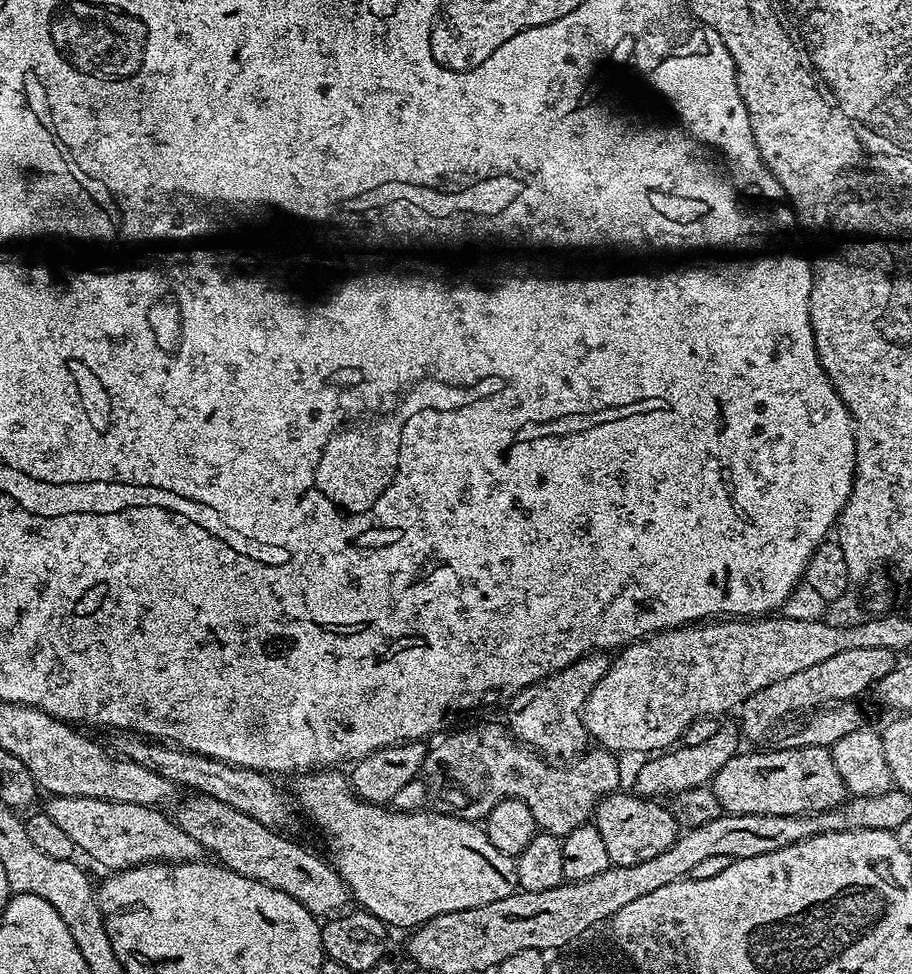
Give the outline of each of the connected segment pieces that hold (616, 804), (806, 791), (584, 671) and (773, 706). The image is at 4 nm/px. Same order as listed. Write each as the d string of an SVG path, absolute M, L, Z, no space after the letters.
M617 790L596 803L594 825L602 841L606 842L606 851L615 866L634 866L638 862L646 862L648 858L658 858L658 854L665 852L678 835L676 819L663 803L631 795L627 796L623 790Z
M776 748L771 751L741 751L718 770L710 787L725 813L806 816L844 803L844 779L838 774L829 749Z
M603 651L590 652L581 660L558 670L554 675L519 689L508 708L506 727L515 740L539 752L549 762L572 762L589 747L590 737L581 712L587 696L609 668L609 657Z
M855 648L844 650L834 657L815 663L806 670L779 679L765 689L758 690L746 698L738 708L739 727L743 735L752 740L773 731L776 725L795 717L797 714L811 712L814 708L822 708L842 700L860 698L864 691L871 689L894 667L894 653L888 648Z

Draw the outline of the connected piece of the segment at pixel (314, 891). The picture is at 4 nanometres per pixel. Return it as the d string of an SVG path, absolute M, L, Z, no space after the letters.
M188 794L188 797L177 806L176 812L174 811L174 819L182 830L186 830L186 834L190 834L190 838L194 838L194 842L198 842L205 853L213 852L217 856L213 857L223 867L242 874L246 878L254 878L274 890L282 890L286 894L290 894L290 898L294 898L294 902L306 906L306 910L310 910L317 918L331 917L345 907L344 903L349 903L349 890L327 859L319 860L314 853L307 852L302 845L287 840L284 834L277 829L262 826L262 822L254 822L254 818L250 818L250 814L242 814L242 810L234 810L234 806L226 806L226 802L218 802L218 798Z

